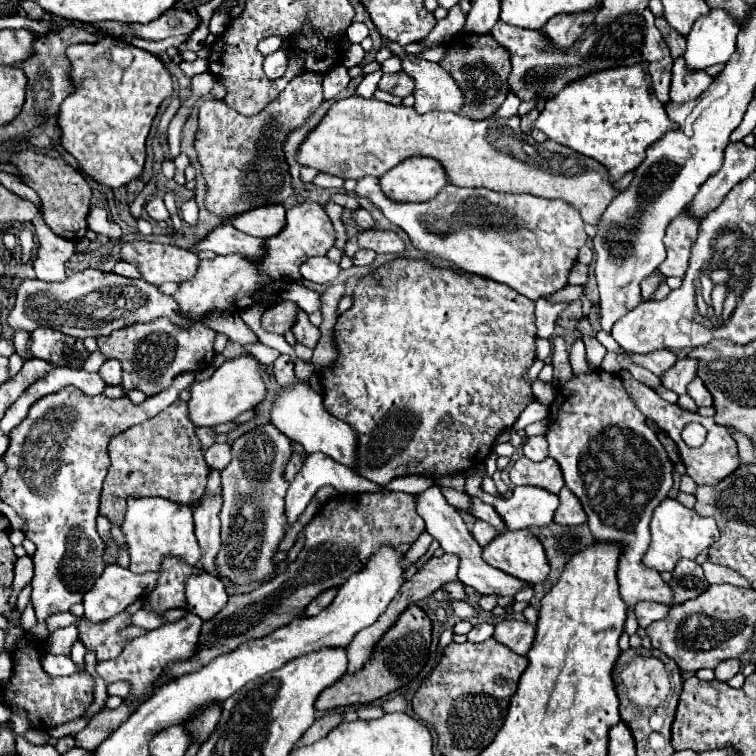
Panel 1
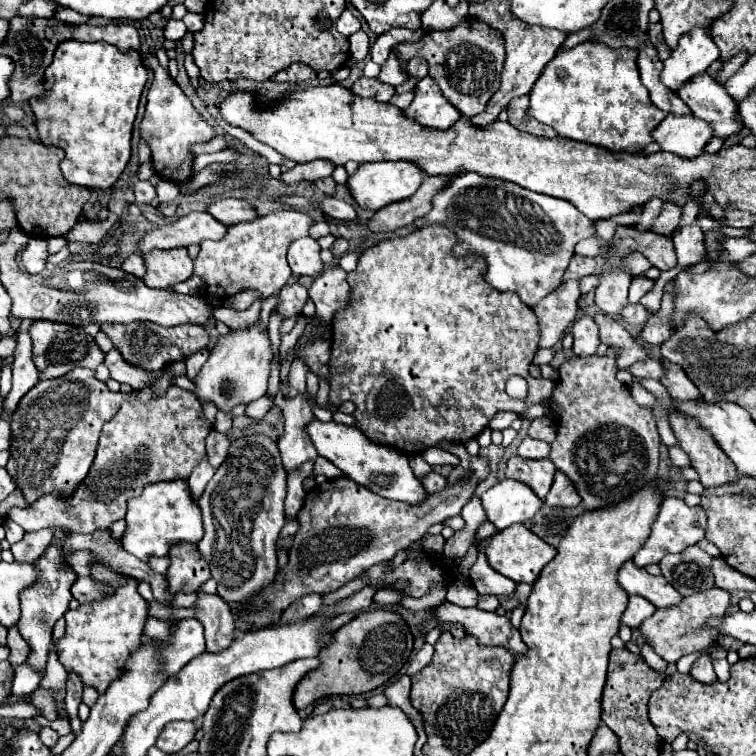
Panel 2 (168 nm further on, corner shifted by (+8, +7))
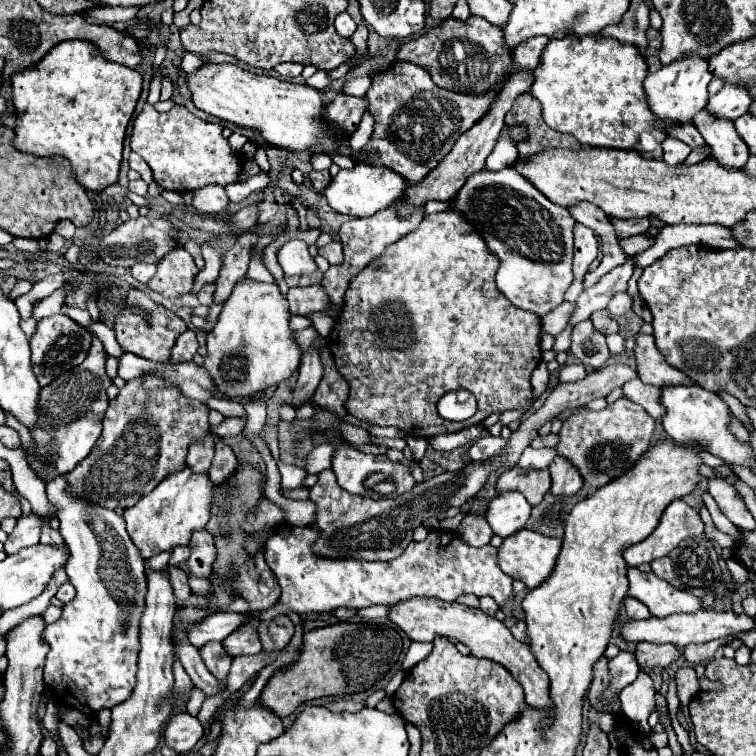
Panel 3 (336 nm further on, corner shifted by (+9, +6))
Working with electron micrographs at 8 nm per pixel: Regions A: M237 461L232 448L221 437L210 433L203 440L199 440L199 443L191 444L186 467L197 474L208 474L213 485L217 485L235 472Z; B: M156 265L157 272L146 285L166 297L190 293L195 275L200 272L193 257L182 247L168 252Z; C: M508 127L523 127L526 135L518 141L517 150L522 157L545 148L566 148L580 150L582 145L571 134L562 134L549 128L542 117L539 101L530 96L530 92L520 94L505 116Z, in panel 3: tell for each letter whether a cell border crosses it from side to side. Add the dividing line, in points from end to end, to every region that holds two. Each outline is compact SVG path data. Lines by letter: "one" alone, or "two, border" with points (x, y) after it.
A: two, border (212, 434), (213, 457), (207, 471), (208, 473)
B: one
C: one

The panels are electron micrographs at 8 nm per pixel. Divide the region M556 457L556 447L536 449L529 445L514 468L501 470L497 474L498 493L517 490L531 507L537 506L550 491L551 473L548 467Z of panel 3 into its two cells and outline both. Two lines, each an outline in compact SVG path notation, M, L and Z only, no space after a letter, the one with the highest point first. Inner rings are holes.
M530 445L519 457L516 466L520 468L531 468L536 470L548 469L554 458L557 457L556 447L533 448Z
M516 466L504 469L497 474L497 491L521 492L531 507L537 506L550 491L551 473L548 469L536 470Z

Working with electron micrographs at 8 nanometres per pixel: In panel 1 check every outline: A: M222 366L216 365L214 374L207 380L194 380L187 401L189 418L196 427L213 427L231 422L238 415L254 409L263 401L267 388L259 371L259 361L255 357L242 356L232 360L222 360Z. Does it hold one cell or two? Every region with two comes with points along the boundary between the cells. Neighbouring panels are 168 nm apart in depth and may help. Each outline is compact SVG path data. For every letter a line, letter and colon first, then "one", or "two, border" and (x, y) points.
A: one

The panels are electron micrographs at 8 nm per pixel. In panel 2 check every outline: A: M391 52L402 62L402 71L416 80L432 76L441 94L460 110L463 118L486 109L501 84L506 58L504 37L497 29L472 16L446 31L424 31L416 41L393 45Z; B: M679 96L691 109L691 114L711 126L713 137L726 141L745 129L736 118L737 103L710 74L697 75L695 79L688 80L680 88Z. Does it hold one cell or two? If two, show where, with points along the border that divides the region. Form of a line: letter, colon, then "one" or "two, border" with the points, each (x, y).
A: two, border (407, 72), (405, 67), (407, 62), (411, 58), (418, 57), (427, 65), (427, 75)
B: one

